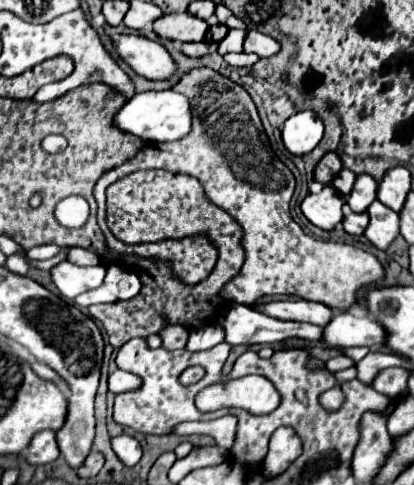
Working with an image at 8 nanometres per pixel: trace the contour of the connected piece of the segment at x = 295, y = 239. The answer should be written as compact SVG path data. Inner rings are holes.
M202 67L202 69L194 69L186 73L174 89L190 99L192 115L194 115L190 135L186 135L180 141L172 141L172 143L148 143L134 159L102 175L94 187L94 197L98 201L98 225L104 231L108 243L120 243L120 239L116 239L110 233L110 229L106 229L106 217L104 217L106 215L106 187L138 169L166 169L170 173L184 173L184 175L196 177L202 183L208 199L214 205L228 211L244 227L242 245L246 249L246 261L240 273L232 281L228 281L228 285L222 289L220 295L224 299L236 301L242 305L254 305L254 301L264 295L296 295L306 301L320 301L320 303L328 303L328 307L332 309L346 311L358 303L360 289L384 279L384 267L372 253L360 247L354 247L354 245L346 245L346 243L316 241L304 235L298 223L290 217L290 199L294 195L296 179L292 171L280 159L274 159L274 151L270 147L268 135L258 117L256 105L244 87L226 79L214 69Z

